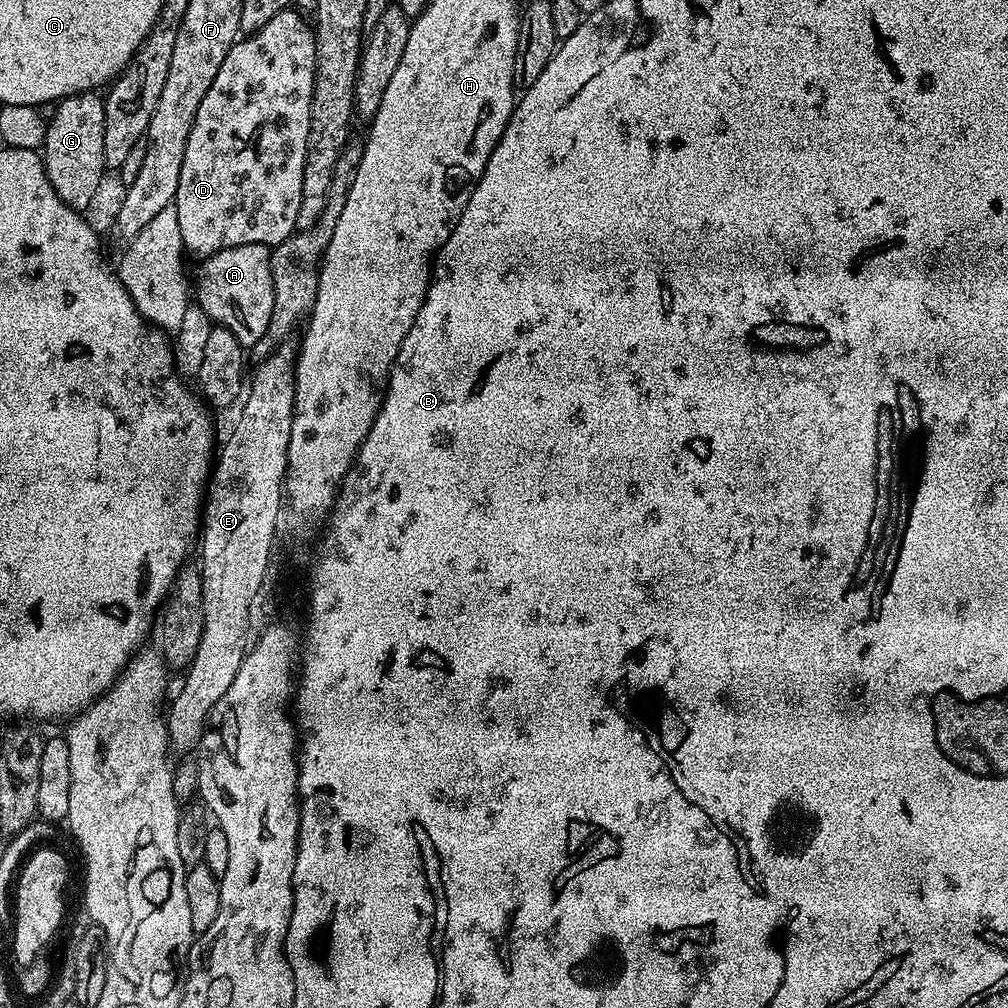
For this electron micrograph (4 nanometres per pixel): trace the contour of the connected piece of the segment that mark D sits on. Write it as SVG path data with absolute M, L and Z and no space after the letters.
M295 7L284 8L266 26L237 40L222 58L218 75L210 82L202 106L198 106L174 201L178 230L182 230L184 251L189 257L213 256L218 250L247 244L275 246L297 231L316 73L316 33L313 25L299 15L303 16Z

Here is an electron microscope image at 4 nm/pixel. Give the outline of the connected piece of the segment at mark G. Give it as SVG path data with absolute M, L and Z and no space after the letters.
M94 92L64 97L47 121L42 145L44 172L64 204L82 212L89 206L100 178L105 174L105 110L103 99Z

